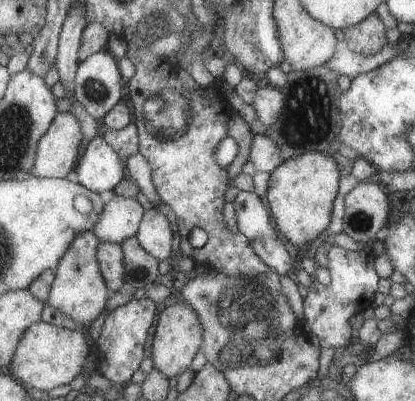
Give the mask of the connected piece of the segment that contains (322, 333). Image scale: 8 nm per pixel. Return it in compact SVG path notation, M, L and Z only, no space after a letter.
M332 245L325 257L331 283L328 286L321 285L316 280L312 283L312 276L310 276L311 285L307 290L306 297L303 298L303 318L307 322L308 330L310 330L308 335L314 334L318 338L318 348L333 348L336 352L339 352L344 351L351 344L349 318L352 314L370 307L372 298L376 294L376 283L378 282L379 276L376 274L373 265L374 259L375 255L372 251L366 252L361 250L354 252L352 250L342 249L337 245Z

